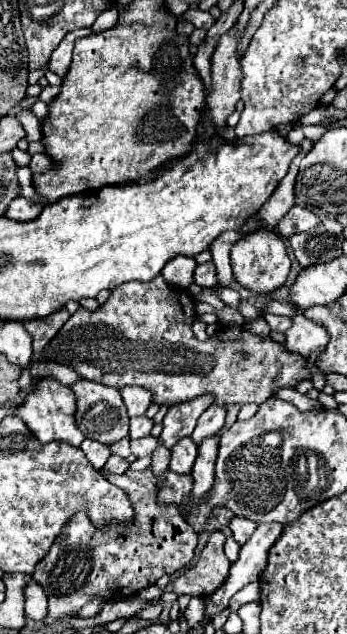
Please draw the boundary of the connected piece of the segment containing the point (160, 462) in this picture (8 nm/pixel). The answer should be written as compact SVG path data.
M160 444L160 446L158 446L158 450L154 450L152 464L150 464L150 468L152 468L152 472L154 472L156 480L158 480L158 484L156 484L156 488L158 488L158 490L162 488L164 472L168 470L168 462L170 462L170 450L168 450L168 448L162 448L162 444Z

